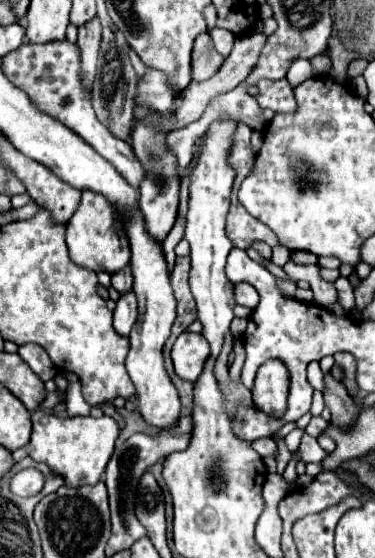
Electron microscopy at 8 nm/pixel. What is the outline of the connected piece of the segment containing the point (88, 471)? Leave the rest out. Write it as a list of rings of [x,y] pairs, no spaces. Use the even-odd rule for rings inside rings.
[[[44,411],[32,413],[32,435],[28,455],[38,463],[48,463],[68,487],[96,485],[114,451],[114,441],[120,433],[118,423],[108,417],[56,417]]]

